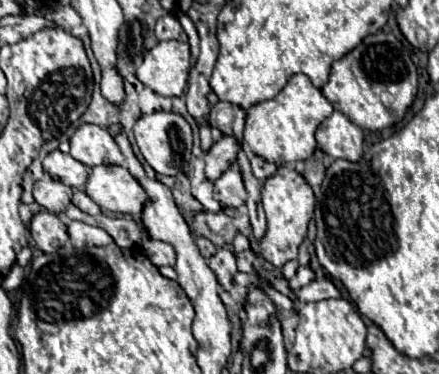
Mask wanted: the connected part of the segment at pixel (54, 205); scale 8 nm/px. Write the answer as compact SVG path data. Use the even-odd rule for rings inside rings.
M45 175L41 181L35 183L33 197L41 207L59 215L65 213L71 203L71 187L65 187L63 183L57 183L49 175Z

